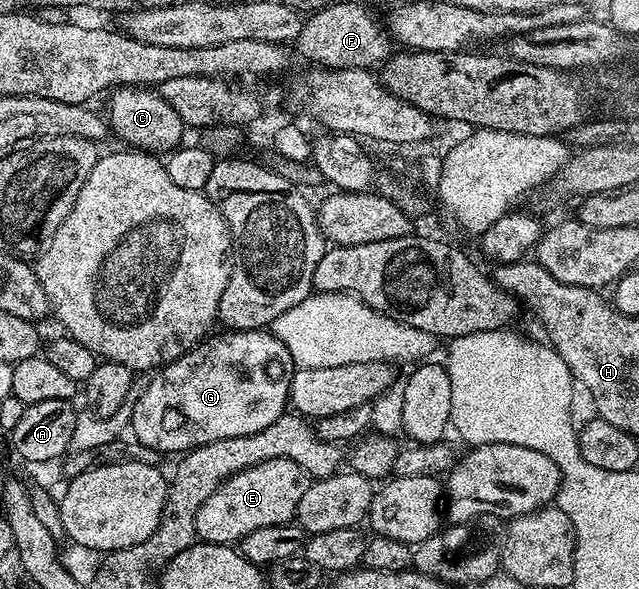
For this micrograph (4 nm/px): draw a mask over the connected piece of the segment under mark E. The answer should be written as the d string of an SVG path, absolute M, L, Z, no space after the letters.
M268 459L254 467L240 469L214 490L196 515L196 534L212 545L238 543L257 528L289 525L297 515L297 505L307 482L302 468L288 459Z

